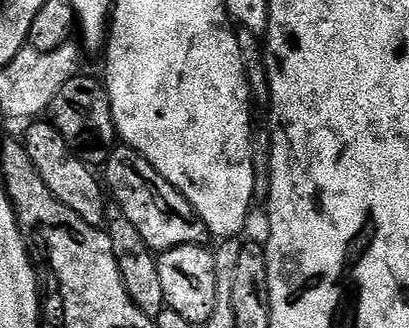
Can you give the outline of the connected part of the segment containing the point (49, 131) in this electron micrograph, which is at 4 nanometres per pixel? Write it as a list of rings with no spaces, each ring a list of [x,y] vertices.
[[[34,120],[27,126],[30,127],[26,130],[24,141],[28,148],[28,156],[32,159],[36,172],[40,172],[40,180],[48,184],[48,192],[52,192],[52,196],[56,196],[60,204],[72,208],[72,212],[76,212],[80,220],[101,227],[107,221],[108,198],[104,193],[103,183],[94,179],[94,174],[90,171],[93,169],[87,163],[81,162],[77,154],[72,152],[72,148],[68,148],[68,140],[60,136],[53,122]]]

